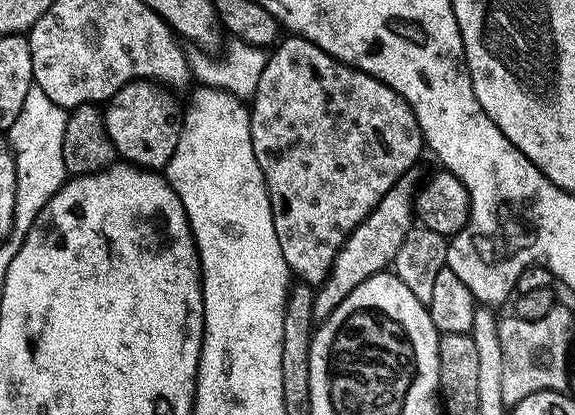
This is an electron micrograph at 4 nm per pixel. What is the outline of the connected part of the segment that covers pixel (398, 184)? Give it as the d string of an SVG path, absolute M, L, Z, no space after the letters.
M414 166L404 172L391 186L391 190L379 198L371 214L367 214L367 218L363 218L363 222L351 230L339 254L335 254L335 262L327 278L322 284L316 285L313 297L314 321L325 320L335 310L335 306L339 306L339 302L343 302L343 298L355 290L355 286L367 282L367 278L386 271L392 265L395 254L399 254L399 246L403 246L403 238L407 238L409 231L415 227L415 197L423 180L419 169Z

